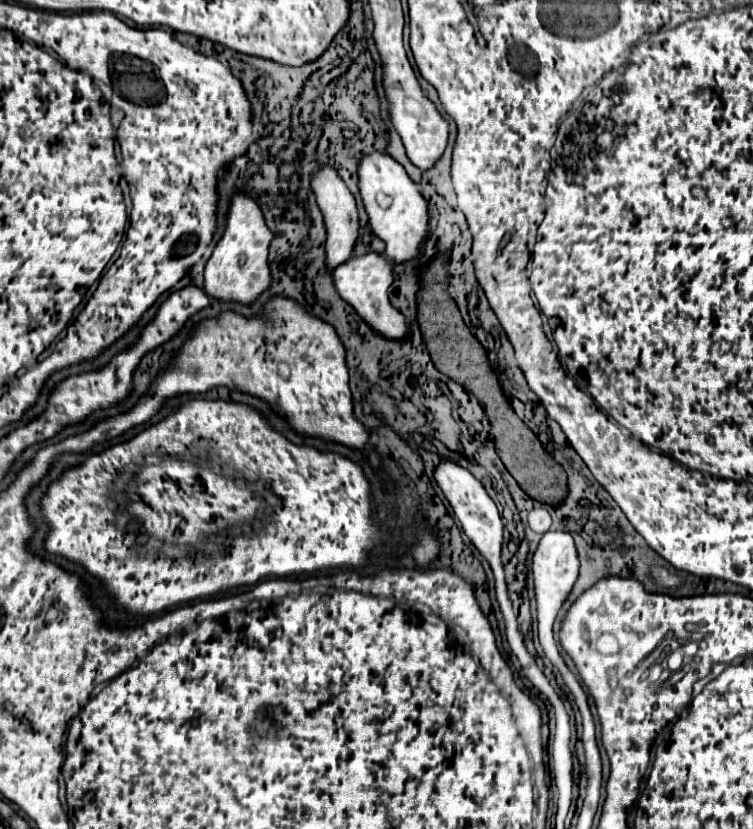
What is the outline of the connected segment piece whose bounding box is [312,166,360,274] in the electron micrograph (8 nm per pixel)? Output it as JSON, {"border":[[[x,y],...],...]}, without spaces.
{"border":[[[326,166],[326,170],[322,170],[322,174],[318,174],[318,178],[314,178],[314,186],[312,186],[318,206],[324,214],[324,222],[326,222],[326,230],[328,230],[328,240],[326,240],[326,270],[332,274],[336,266],[344,264],[352,252],[354,252],[354,244],[358,238],[358,212],[356,212],[356,200],[350,194],[350,190],[346,188],[346,184],[342,182],[342,178],[336,174],[336,170],[330,170]]]}

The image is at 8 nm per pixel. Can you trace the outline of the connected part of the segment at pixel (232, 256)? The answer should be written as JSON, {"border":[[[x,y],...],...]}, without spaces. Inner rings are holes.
{"border":[[[236,194],[230,210],[228,210],[228,224],[222,240],[216,244],[206,270],[204,270],[204,292],[208,298],[220,302],[240,302],[242,306],[252,306],[256,298],[266,292],[272,284],[270,268],[268,268],[268,244],[272,240],[272,232],[268,230],[264,216],[258,204],[244,196]]]}

